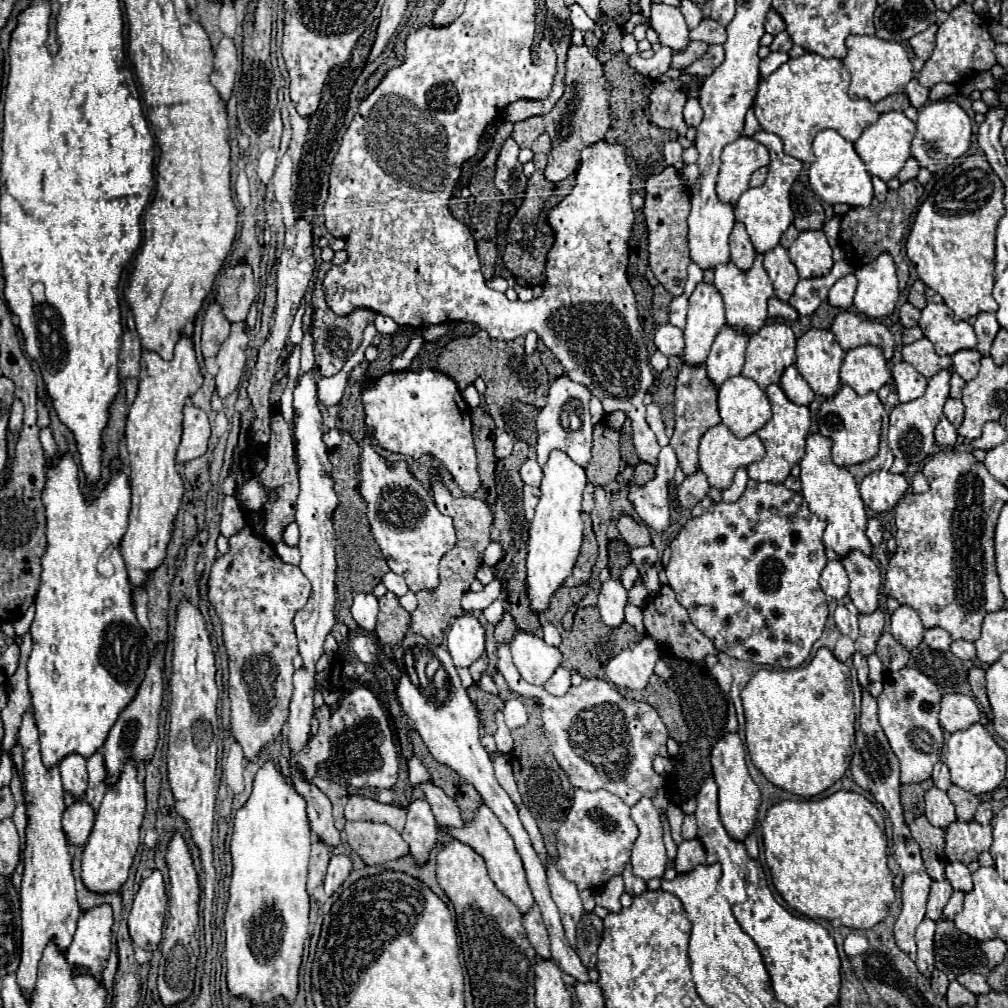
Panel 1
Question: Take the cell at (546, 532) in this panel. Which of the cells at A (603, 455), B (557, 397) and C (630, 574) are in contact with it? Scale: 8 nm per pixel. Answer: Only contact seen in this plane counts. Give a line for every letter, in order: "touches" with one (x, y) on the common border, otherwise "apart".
A: touches (585, 475)
B: touches (567, 455)
C: apart

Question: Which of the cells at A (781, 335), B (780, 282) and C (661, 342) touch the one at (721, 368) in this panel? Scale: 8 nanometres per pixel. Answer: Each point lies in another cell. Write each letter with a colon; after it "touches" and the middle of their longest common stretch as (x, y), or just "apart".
A: touches (744, 355)
B: apart
C: apart

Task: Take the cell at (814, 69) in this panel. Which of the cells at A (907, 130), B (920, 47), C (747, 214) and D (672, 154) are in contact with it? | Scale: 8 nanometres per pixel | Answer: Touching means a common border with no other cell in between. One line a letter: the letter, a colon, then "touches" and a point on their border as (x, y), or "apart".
A: touches (865, 128)
B: apart
C: touches (782, 146)
D: apart

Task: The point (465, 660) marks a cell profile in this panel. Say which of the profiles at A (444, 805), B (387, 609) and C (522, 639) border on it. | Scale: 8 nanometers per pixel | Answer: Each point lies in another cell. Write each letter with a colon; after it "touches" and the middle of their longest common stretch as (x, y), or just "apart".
A: apart
B: apart
C: apart

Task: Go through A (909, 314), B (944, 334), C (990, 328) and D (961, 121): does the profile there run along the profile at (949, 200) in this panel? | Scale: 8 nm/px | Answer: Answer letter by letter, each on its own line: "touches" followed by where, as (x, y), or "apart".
A: apart
B: touches (953, 314)
C: touches (982, 311)
D: touches (945, 166)

